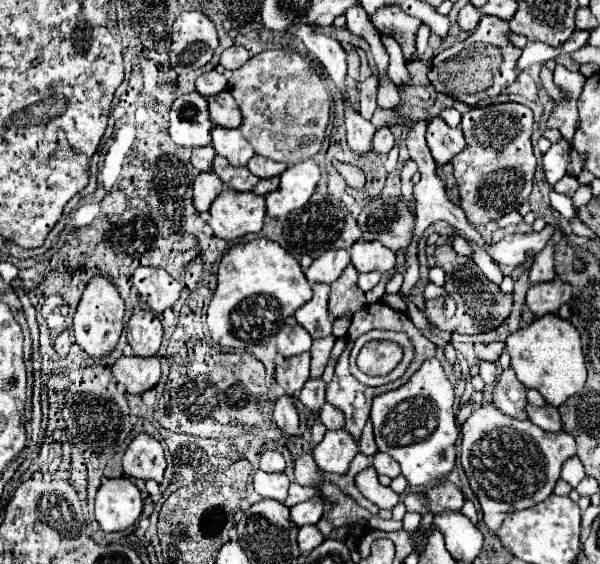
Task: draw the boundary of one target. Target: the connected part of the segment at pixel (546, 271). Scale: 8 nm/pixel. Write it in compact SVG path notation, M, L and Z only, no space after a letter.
M558 229L556 233L554 233L554 237L548 241L548 245L536 255L536 261L534 261L534 265L532 265L532 269L530 269L530 283L532 285L536 285L536 283L546 283L546 281L552 281L554 277L556 277L556 273L554 273L554 259L552 259L552 245L556 243L556 241L560 241L562 239L562 231Z

